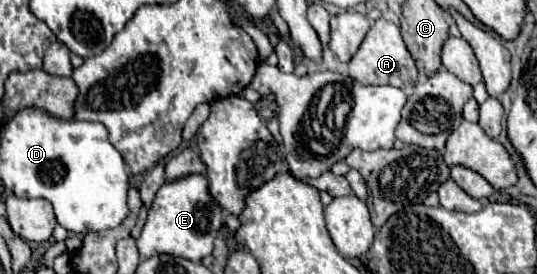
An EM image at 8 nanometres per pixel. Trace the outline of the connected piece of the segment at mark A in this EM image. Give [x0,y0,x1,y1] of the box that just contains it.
[348,19,418,87]

